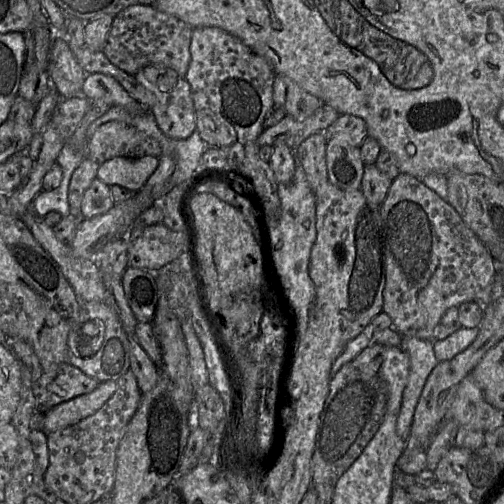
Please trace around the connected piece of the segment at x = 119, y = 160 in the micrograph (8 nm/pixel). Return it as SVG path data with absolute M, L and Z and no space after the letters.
M153 156L114 157L99 165L96 177L109 186L119 185L131 191L139 191L158 167L158 161L158 158Z

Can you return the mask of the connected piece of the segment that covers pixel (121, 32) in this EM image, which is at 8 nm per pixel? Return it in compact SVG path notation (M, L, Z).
M135 4L113 17L102 52L114 66L134 78L136 73L148 66L170 68L185 78L191 60L191 34L192 28L176 16L150 5Z

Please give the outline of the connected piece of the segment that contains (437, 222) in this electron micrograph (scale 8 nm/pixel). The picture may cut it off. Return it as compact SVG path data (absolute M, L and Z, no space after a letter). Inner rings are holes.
M399 173L392 181L387 196L380 206L380 216L384 228L384 258L385 258L385 287L383 291L383 310L392 320L394 328L402 337L414 337L419 339L434 340L434 329L440 322L443 314L452 307L458 307L463 303L476 301L477 295L486 287L491 285L498 273L497 264L487 249L479 240L476 234L464 223L457 211L437 193L428 188L422 179L414 176Z

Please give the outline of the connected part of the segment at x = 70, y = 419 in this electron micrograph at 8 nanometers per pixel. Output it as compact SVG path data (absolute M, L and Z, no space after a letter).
M117 380L100 382L92 392L54 406L44 414L42 431L49 434L95 414L113 395L116 388Z

